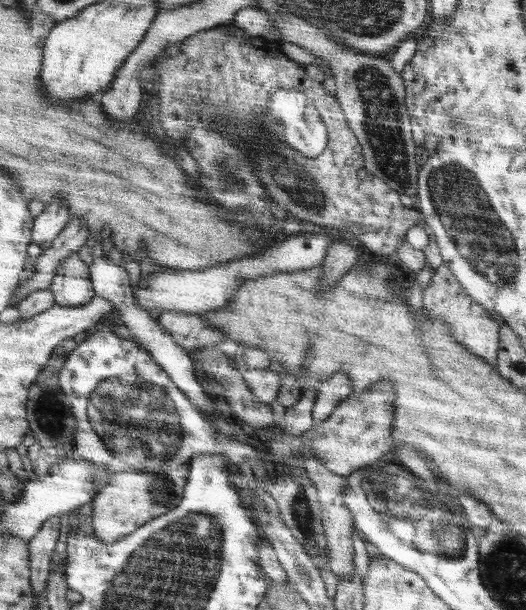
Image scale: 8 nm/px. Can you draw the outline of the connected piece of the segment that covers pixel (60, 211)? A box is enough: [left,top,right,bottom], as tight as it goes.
[33,202,70,247]

